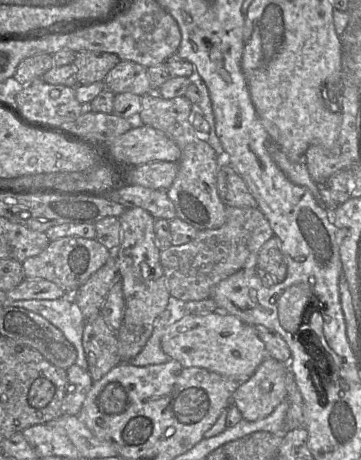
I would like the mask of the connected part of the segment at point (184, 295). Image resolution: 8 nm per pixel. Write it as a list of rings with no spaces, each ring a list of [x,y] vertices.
[[[226,208],[226,222],[218,229],[200,230],[196,238],[183,245],[174,246],[160,251],[160,263],[167,280],[168,290],[174,303],[200,301],[211,296],[211,290],[222,280],[242,269],[257,268],[257,260],[263,244],[274,236],[269,221],[257,208]]]

